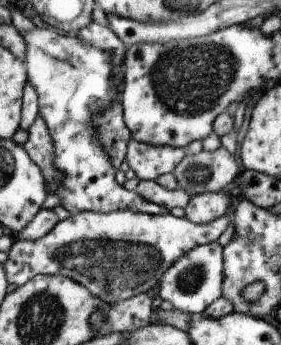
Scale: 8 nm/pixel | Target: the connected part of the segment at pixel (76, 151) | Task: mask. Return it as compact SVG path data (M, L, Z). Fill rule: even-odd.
M34 28L29 32L20 32L24 38L26 53L25 70L27 81L34 88L37 95L37 113L46 124L49 136L53 141L53 164L57 170L64 172L65 177L56 191L49 191L46 183L47 193L56 193L62 197L62 206L69 215L85 212L108 213L114 210L130 210L147 214L164 214L167 209L145 199L136 192L128 191L123 186L116 184L114 180L115 169L102 151L95 126L91 123L93 117L107 108L114 100L118 100L119 92L113 87L113 68L109 61L110 54L94 46L87 46L81 42L76 35L57 35L52 29Z

